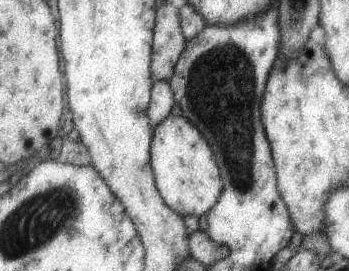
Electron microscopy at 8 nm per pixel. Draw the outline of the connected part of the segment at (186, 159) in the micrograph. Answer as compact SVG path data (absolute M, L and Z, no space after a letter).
M168 113L153 128L149 153L156 189L172 211L199 218L216 203L222 189L217 162L204 136L184 115Z

